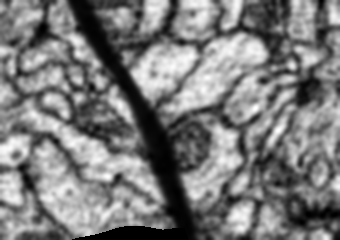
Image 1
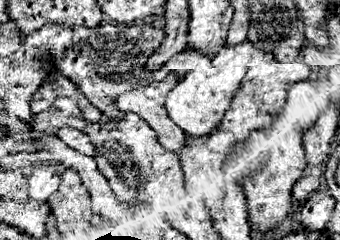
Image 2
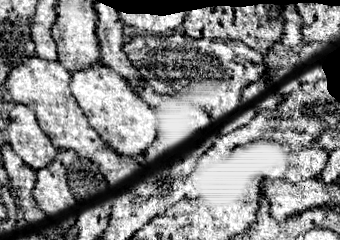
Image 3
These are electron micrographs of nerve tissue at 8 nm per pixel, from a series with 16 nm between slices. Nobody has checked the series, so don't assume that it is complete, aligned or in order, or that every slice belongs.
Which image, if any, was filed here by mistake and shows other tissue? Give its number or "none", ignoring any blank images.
none

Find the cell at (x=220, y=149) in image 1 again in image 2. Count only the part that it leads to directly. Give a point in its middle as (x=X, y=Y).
(x=266, y=161)

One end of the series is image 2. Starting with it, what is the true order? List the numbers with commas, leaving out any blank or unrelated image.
2, 3, 1

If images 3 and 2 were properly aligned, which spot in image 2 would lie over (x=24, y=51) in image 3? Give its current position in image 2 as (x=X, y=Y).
(x=258, y=35)

